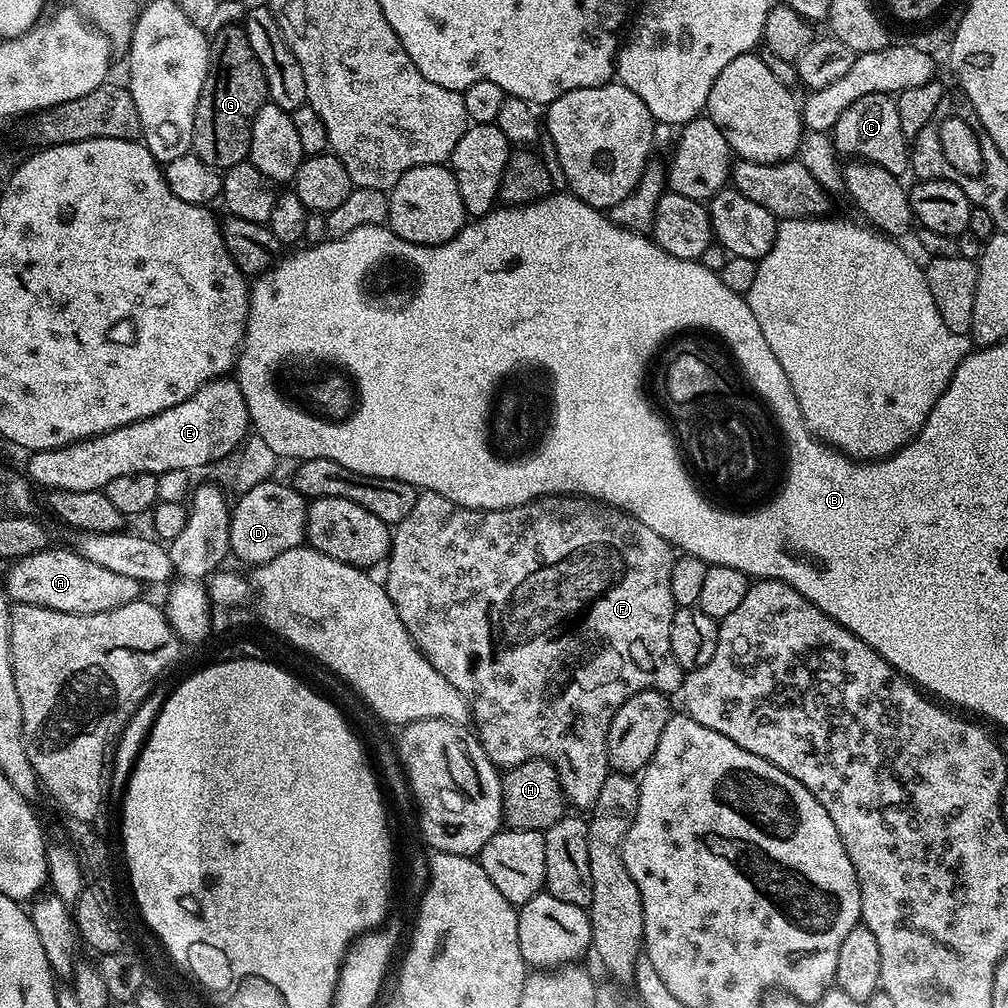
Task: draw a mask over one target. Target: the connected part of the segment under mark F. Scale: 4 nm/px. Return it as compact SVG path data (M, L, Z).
M421 491L417 495L414 506L410 509L410 514L406 514L406 518L402 518L402 522L398 522L394 526L394 531L392 532L392 551L388 553L386 561L388 577L383 577L382 583L384 589L388 591L390 602L394 602L394 610L398 610L398 618L402 618L402 626L411 634L412 640L417 648L431 662L434 670L438 670L438 674L442 674L442 678L446 678L446 682L454 685L464 695L465 699L468 700L470 716L474 724L476 720L474 728L478 733L480 745L484 747L484 752L492 760L492 763L501 769L507 770L527 760L548 760L556 768L560 785L564 791L565 801L571 807L572 804L576 807L573 809L591 810L598 802L598 794L602 794L602 782L606 782L606 778L610 774L608 767L608 731L610 730L610 722L614 718L616 711L631 696L638 694L642 690L653 688L665 694L676 694L680 691L680 685L684 683L686 672L680 667L680 664L675 660L675 656L671 652L671 622L676 614L677 606L674 598L670 594L670 574L672 573L672 567L675 561L676 556L674 555L672 545L668 541L663 540L658 534L654 534L654 530L650 530L650 526L638 522L638 518L628 515L627 512L621 512L619 508L612 508L608 504L601 504L599 500L589 500L586 496L574 496L571 494L542 496L538 500L531 500L529 504L519 504L513 508L499 508L498 510L481 512L458 506L454 502L450 502L450 498L442 498L442 494L438 494L437 492Z

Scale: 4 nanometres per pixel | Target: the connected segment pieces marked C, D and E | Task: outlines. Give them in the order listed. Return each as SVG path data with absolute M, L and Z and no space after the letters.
M866 94L866 98L858 98L858 102L849 106L846 114L838 118L830 135L837 153L857 152L855 155L859 159L869 160L898 177L903 177L909 171L910 142L902 134L898 106L889 94Z
M276 478L268 479L258 486L254 486L249 492L239 493L240 501L233 503L228 517L228 547L231 555L237 556L247 566L265 564L278 554L286 554L286 550L294 550L305 543L306 537L306 514L308 513L309 501L298 495L291 483L279 484Z
M221 378L206 382L186 402L178 402L178 406L170 406L170 410L162 410L162 414L154 414L150 418L142 418L138 422L130 422L118 430L110 430L106 434L92 436L89 440L75 440L64 448L42 450L31 453L27 458L28 472L26 476L33 485L41 484L44 490L54 492L98 492L114 478L122 474L142 474L149 472L157 477L170 470L196 470L211 460L224 460L235 453L244 444L250 432L248 407L246 398L242 398L242 390L235 378Z

